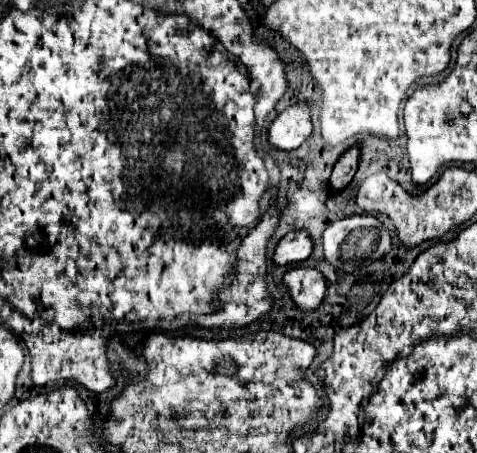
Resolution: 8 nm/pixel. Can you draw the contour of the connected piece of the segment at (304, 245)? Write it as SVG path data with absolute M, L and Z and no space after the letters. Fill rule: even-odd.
M292 232L292 234L286 234L276 250L274 250L274 264L278 266L288 266L292 262L298 262L298 260L306 260L312 252L312 240L308 238L308 234L302 232Z

